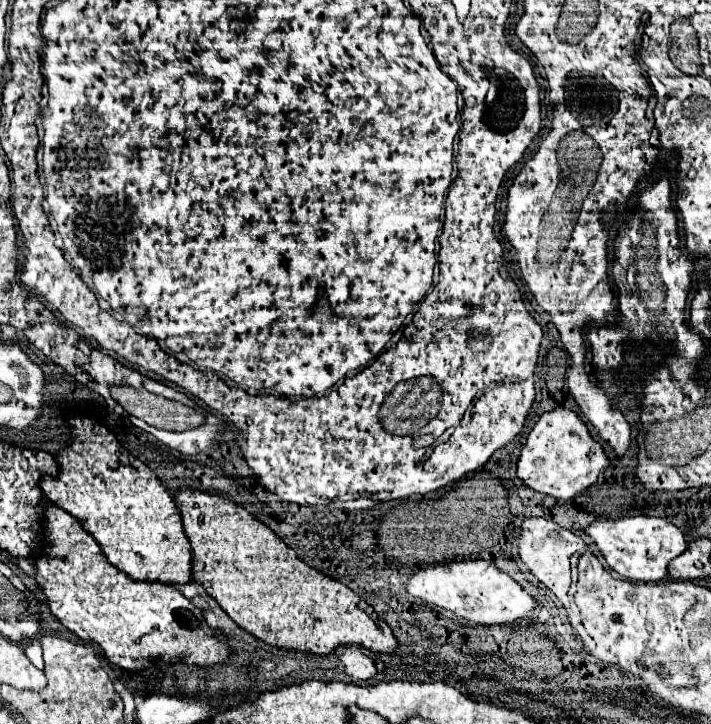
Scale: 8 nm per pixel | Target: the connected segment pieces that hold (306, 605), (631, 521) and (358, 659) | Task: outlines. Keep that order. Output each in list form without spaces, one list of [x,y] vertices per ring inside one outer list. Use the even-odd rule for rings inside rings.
[[[181,490],[177,492],[175,502],[193,548],[193,580],[205,584],[207,594],[213,596],[219,606],[249,634],[277,648],[317,656],[329,656],[339,646],[359,646],[363,650],[383,654],[391,654],[399,648],[389,624],[385,624],[385,620],[381,620],[365,600],[361,600],[339,580],[329,578],[301,562],[293,548],[283,544],[283,540],[271,528],[255,520],[239,504],[199,490]]]
[[[635,516],[635,518],[619,518],[619,520],[595,520],[585,530],[599,552],[605,556],[607,564],[627,580],[643,580],[643,582],[661,582],[667,578],[669,562],[685,552],[685,536],[683,532],[655,516]]]
[[[345,648],[341,654],[341,662],[345,664],[345,674],[357,684],[373,678],[377,674],[375,662],[359,648]]]

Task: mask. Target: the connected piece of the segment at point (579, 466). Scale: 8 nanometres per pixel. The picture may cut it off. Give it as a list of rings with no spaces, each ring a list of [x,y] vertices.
[[[559,406],[551,412],[545,412],[529,432],[519,456],[517,476],[537,492],[549,494],[559,500],[573,500],[591,484],[595,484],[599,474],[605,472],[607,466],[609,458],[605,456],[601,444],[591,438],[587,426],[579,420],[579,416]]]

